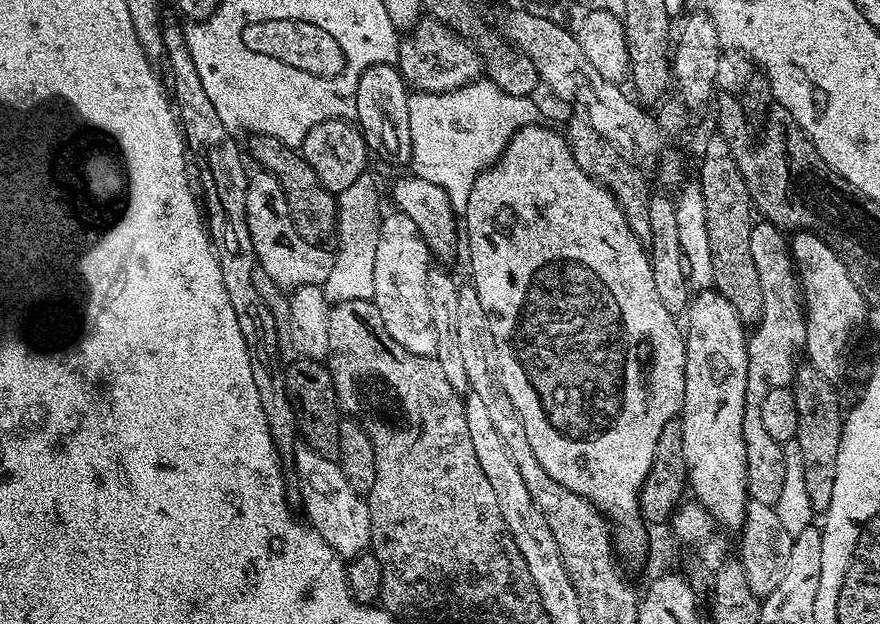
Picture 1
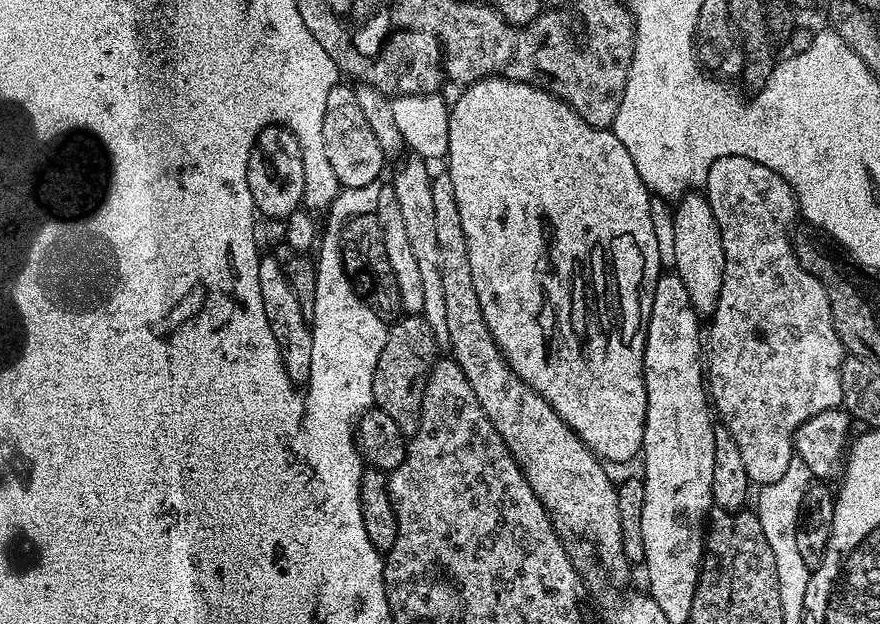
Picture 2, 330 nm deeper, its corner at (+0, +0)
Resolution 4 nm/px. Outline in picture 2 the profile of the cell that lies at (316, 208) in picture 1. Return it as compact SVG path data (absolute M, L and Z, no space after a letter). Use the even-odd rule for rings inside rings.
M375 214L349 216L340 230L340 253L346 274L352 277L352 288L386 322L392 322L401 315L400 291L394 278L394 270L390 266L390 258L386 258L386 238L382 238L382 226L378 226Z

